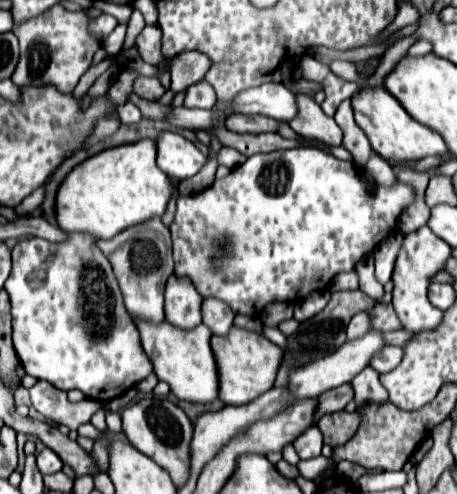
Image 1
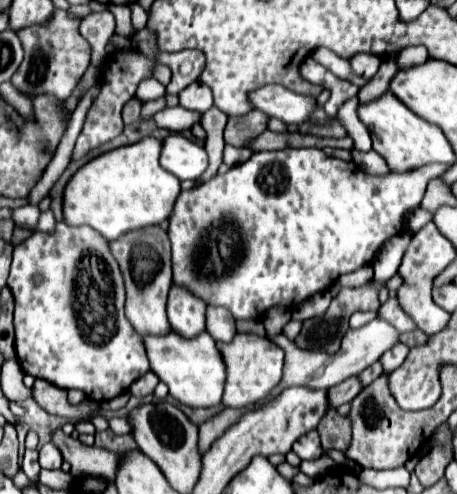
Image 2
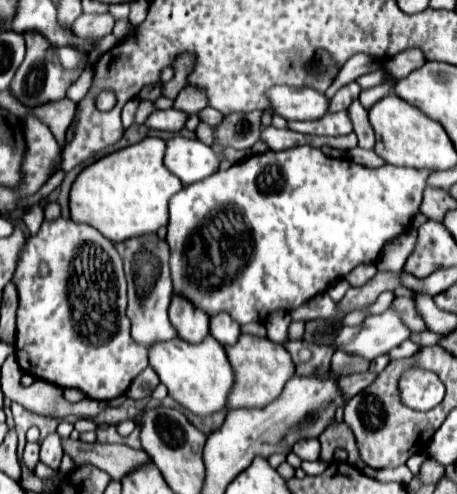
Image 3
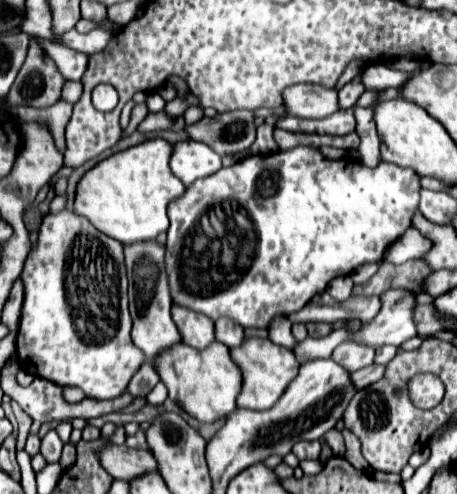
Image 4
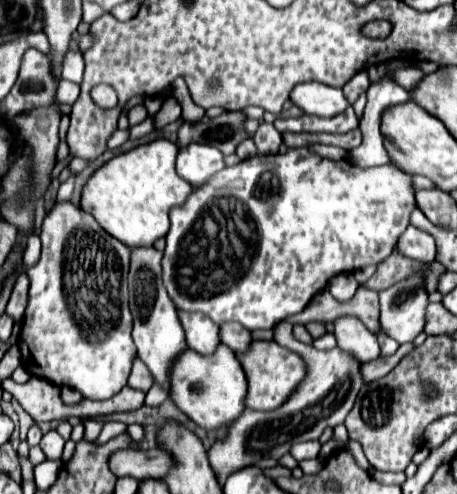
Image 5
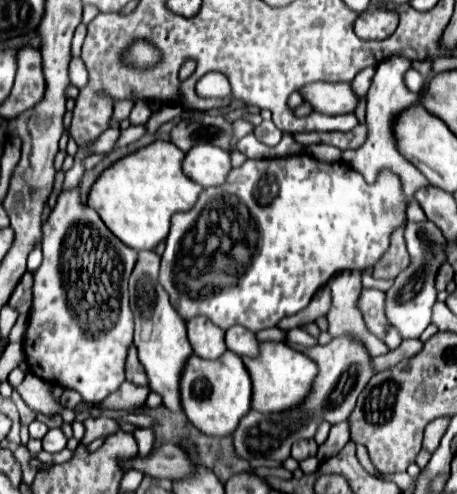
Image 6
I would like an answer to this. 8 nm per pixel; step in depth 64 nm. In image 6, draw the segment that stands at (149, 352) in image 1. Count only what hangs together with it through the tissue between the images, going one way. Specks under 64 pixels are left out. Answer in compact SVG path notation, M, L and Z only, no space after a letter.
M226 350L220 360L204 360L196 354L188 358L184 364L182 380L180 380L180 404L188 420L204 434L210 436L230 436L240 418L248 414L252 400L252 382L248 370L244 368L240 356Z

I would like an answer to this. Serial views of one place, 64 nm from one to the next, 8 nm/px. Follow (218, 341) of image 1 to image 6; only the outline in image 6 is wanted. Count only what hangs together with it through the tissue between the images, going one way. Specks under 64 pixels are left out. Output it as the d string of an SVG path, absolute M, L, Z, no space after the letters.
M260 342L260 356L246 356L242 360L252 376L252 408L262 414L282 412L300 404L310 392L310 384L316 376L316 364L302 352L288 348L284 342Z

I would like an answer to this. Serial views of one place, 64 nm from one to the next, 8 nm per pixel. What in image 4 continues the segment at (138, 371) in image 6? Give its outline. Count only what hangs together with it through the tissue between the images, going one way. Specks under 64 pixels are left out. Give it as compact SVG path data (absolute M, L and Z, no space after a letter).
M146 362L146 364L142 364L142 368L132 376L132 380L130 380L130 384L128 384L128 392L130 392L130 396L134 396L134 398L146 398L148 392L150 392L158 382L160 382L160 378L158 378L154 366Z

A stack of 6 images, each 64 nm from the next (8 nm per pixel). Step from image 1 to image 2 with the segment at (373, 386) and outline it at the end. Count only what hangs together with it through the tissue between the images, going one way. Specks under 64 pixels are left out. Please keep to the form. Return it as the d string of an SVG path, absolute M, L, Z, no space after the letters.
M376 362L376 364L368 366L362 374L358 374L358 376L360 376L360 384L362 384L362 388L370 386L370 384L380 376L380 374L382 374L382 366L380 366L380 362Z

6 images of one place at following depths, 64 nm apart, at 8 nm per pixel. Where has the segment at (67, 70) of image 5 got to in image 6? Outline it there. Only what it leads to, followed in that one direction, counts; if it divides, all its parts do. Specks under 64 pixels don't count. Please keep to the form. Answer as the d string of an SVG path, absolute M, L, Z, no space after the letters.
M73 56L69 64L69 78L76 88L84 88L88 82L88 72L80 56Z

